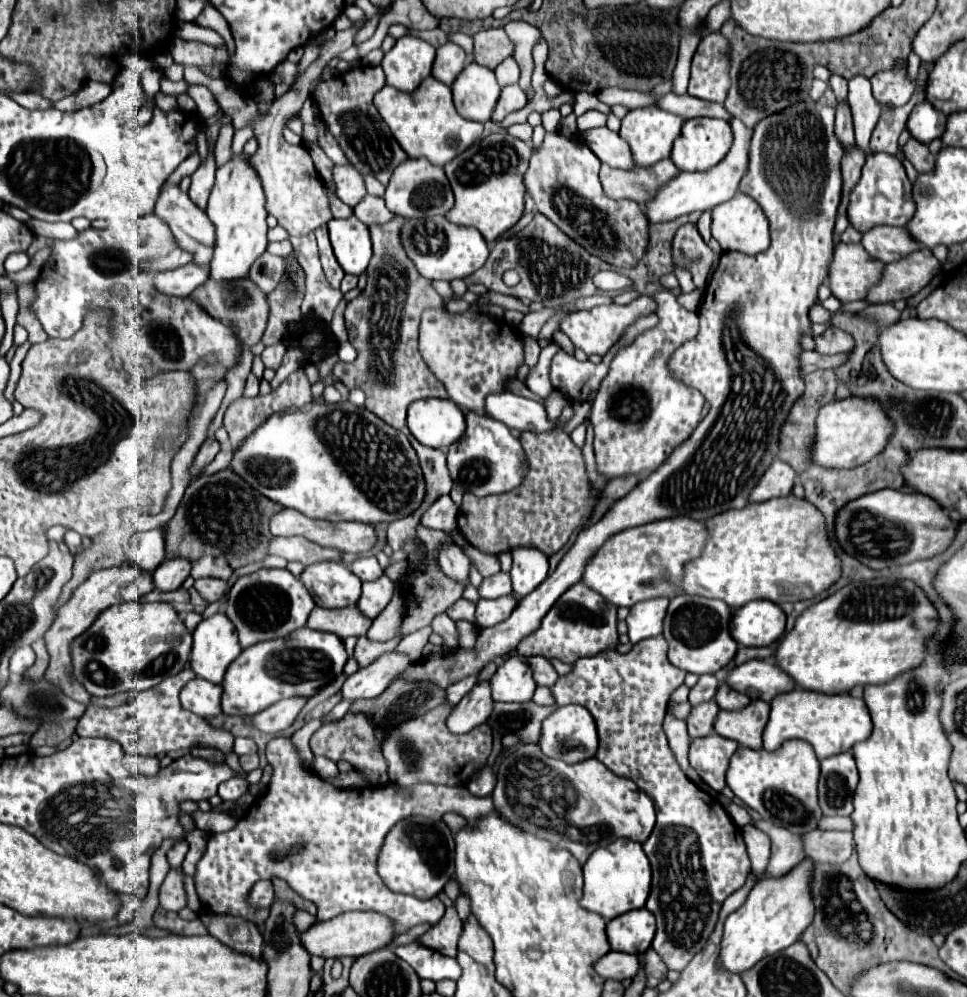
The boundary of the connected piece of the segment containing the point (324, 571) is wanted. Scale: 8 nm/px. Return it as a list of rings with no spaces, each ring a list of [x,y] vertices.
[[[342,563],[308,565],[299,578],[320,607],[338,609],[356,605],[360,599],[362,583]]]

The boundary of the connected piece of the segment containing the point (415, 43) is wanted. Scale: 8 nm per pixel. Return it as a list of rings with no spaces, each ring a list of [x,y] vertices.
[[[412,35],[400,37],[382,59],[386,85],[400,91],[414,91],[430,75],[434,55],[436,49],[430,43]]]

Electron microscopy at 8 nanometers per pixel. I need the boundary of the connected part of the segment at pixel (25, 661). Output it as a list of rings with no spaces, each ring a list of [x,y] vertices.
[[[28,645],[26,647],[20,647],[10,657],[10,671],[16,673],[16,675],[22,675],[32,663],[34,663],[34,651]]]

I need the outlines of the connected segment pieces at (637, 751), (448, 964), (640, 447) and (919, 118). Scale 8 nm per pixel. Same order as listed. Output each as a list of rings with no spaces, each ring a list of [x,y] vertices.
[[[658,635],[636,643],[628,653],[618,653],[612,647],[592,657],[580,657],[572,663],[572,671],[558,677],[550,691],[556,699],[556,705],[578,703],[592,713],[600,737],[600,747],[596,753],[598,761],[602,761],[612,773],[626,779],[630,777],[654,801],[656,825],[650,837],[642,843],[644,853],[648,855],[652,865],[652,889],[646,901],[646,909],[654,913],[658,925],[652,949],[662,957],[668,969],[680,971],[706,945],[710,933],[718,923],[718,913],[726,897],[730,897],[744,885],[750,871],[750,859],[742,841],[740,827],[730,819],[726,809],[716,799],[712,799],[682,773],[674,751],[668,745],[666,733],[662,729],[662,719],[666,715],[670,695],[684,683],[686,671],[670,665],[666,649],[668,645],[664,645],[664,637]]]
[[[418,941],[396,947],[394,953],[404,959],[412,969],[418,973],[420,979],[430,979],[430,981],[442,981],[442,979],[452,979],[458,981],[462,975],[462,969],[454,957],[444,957]]]
[[[662,289],[652,295],[656,303],[656,315],[658,315],[658,325],[646,329],[640,333],[630,345],[622,347],[616,357],[612,359],[608,375],[602,379],[602,385],[596,393],[592,411],[590,411],[590,423],[594,427],[594,451],[596,451],[596,463],[598,469],[608,477],[622,477],[628,473],[646,473],[650,475],[660,467],[664,459],[680,445],[684,443],[696,425],[700,423],[702,415],[702,405],[704,405],[704,395],[698,389],[688,387],[684,381],[676,379],[674,373],[668,369],[668,361],[672,353],[684,345],[684,341],[690,341],[698,333],[698,315],[688,313],[676,297]]]
[[[922,101],[916,105],[916,109],[912,109],[906,127],[914,139],[918,139],[920,143],[930,143],[932,139],[944,135],[946,115],[940,113],[932,103]]]

